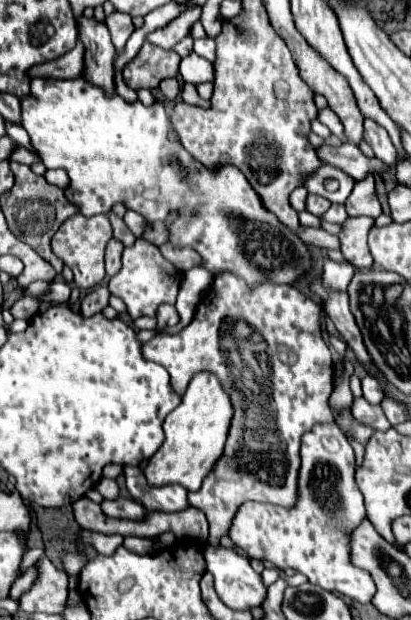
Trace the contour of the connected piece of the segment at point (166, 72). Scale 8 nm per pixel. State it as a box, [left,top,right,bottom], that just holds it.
[122,42,180,88]

